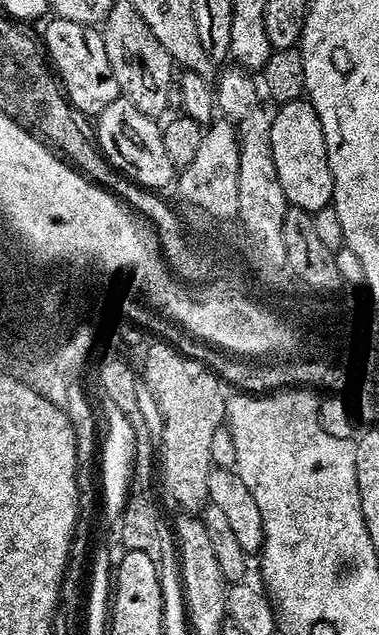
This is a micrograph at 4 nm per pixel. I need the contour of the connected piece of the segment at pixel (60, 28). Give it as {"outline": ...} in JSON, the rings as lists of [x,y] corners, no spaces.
{"outline":[[[57,18],[51,21],[46,28],[45,55],[71,104],[87,117],[97,117],[108,102],[120,96],[116,74],[112,74],[112,66],[108,62],[108,50],[104,50],[102,33],[97,27],[80,22]]]}

